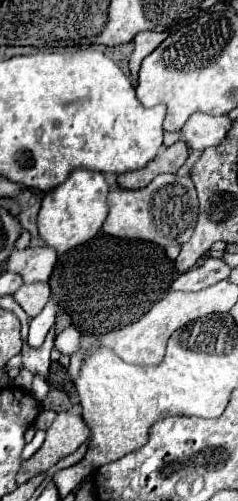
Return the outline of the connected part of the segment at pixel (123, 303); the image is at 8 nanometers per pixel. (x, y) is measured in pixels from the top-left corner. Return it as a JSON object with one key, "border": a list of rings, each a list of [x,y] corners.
{"border":[[[98,234],[94,240],[60,256],[48,284],[52,288],[52,300],[56,300],[60,308],[72,316],[72,322],[80,334],[104,334],[140,320],[150,310],[150,306],[154,306],[164,296],[164,292],[170,290],[170,284],[176,280],[176,276],[178,270],[174,268],[174,262],[168,260],[160,246]]]}

